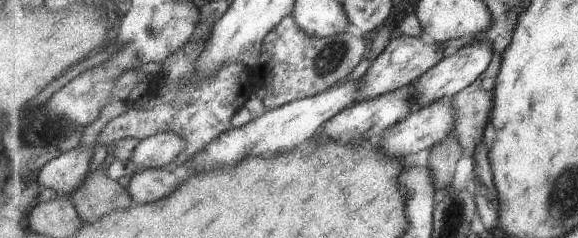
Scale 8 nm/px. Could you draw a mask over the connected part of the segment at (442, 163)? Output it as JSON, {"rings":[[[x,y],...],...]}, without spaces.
{"rings":[[[454,132],[432,147],[429,166],[434,171],[439,191],[452,184],[453,177],[457,175],[457,163],[461,161],[464,152],[459,134]]]}

